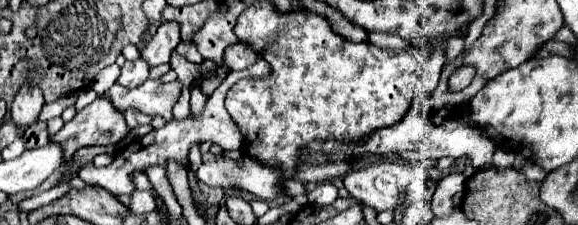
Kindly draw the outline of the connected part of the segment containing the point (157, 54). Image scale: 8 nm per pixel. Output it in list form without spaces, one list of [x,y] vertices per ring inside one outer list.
[[[165,22],[161,24],[161,28],[157,30],[157,34],[153,36],[153,40],[147,44],[147,48],[141,50],[141,56],[151,64],[151,66],[159,66],[163,62],[169,62],[171,52],[175,50],[175,46],[181,42],[179,38],[179,22]]]

